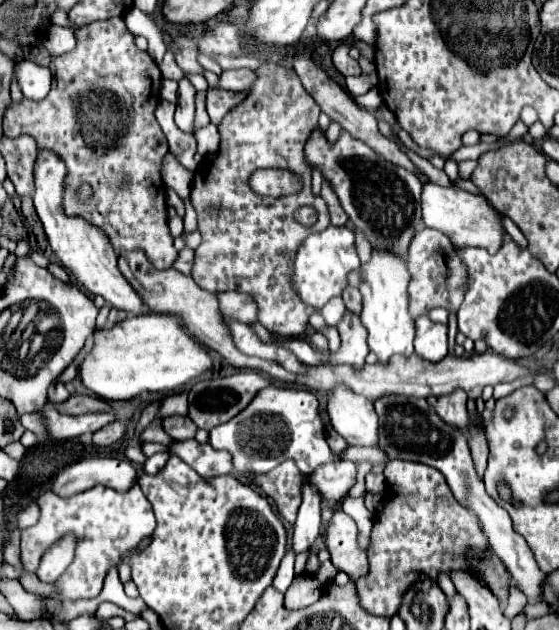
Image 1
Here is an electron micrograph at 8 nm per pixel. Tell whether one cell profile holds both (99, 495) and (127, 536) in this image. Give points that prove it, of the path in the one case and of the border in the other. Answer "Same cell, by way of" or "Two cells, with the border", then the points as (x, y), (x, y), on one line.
Same cell, by way of (109, 511), (134, 528)

